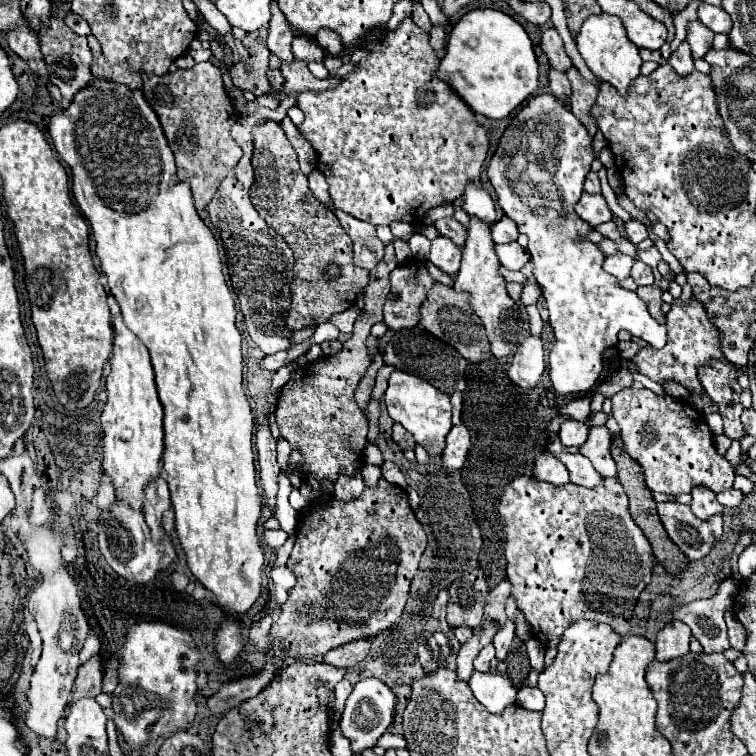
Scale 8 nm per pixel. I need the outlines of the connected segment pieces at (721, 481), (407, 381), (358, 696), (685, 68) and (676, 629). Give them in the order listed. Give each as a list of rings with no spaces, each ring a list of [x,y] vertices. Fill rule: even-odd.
[[[622,389],[612,397],[612,417],[620,427],[626,453],[644,469],[650,491],[680,495],[694,487],[708,487],[714,493],[726,491],[734,483],[732,465],[720,455],[712,441],[706,417],[688,401],[658,397],[650,389]]]
[[[392,371],[388,379],[388,389],[384,393],[384,403],[390,413],[390,417],[404,425],[416,439],[418,445],[422,445],[432,457],[442,455],[446,447],[446,435],[452,429],[452,405],[450,397],[436,387],[432,387],[428,381],[402,373],[402,371]]]
[[[368,677],[362,679],[354,685],[348,701],[346,701],[346,709],[342,713],[342,733],[344,737],[350,739],[352,743],[352,751],[360,753],[366,747],[374,747],[378,737],[390,727],[392,717],[394,717],[394,705],[396,705],[396,697],[390,691],[390,687],[378,679],[378,677]]]
[[[686,41],[680,43],[678,49],[670,55],[668,65],[670,65],[678,75],[688,75],[688,73],[694,71],[694,59],[692,59],[692,55],[690,55],[690,47],[688,47]]]
[[[682,621],[666,623],[656,637],[656,659],[658,661],[680,659],[690,651],[690,639],[692,639],[690,627],[686,627]]]

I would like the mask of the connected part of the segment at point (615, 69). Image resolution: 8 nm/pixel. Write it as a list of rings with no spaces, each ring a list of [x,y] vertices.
[[[606,13],[592,15],[584,21],[576,43],[578,43],[580,55],[586,61],[586,65],[590,67],[590,71],[600,81],[606,81],[606,83],[614,85],[620,91],[620,95],[626,97],[630,93],[630,87],[632,87],[634,79],[640,75],[642,57],[640,57],[640,49],[632,41],[628,41],[622,21],[618,17],[606,15]]]

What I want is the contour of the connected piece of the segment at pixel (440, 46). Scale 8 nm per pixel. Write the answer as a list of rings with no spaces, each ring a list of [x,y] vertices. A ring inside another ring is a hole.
[[[432,27],[432,31],[430,31],[430,45],[432,45],[432,49],[436,51],[436,53],[440,53],[440,51],[444,51],[444,47],[446,47],[446,33],[444,33],[444,29],[442,27]]]

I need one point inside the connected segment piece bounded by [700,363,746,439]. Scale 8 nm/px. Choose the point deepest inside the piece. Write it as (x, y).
(720, 383)

